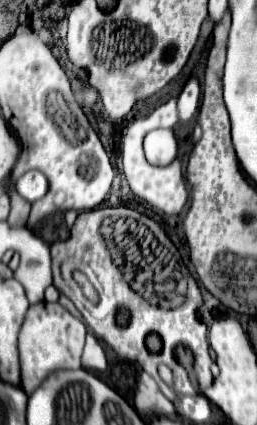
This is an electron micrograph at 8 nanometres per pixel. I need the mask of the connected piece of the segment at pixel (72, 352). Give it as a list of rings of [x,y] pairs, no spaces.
[[[39,302],[29,306],[23,326],[19,330],[19,364],[21,364],[21,388],[27,396],[45,380],[47,374],[57,370],[77,370],[81,368],[81,354],[85,346],[87,328],[81,320],[69,314],[59,302]]]

